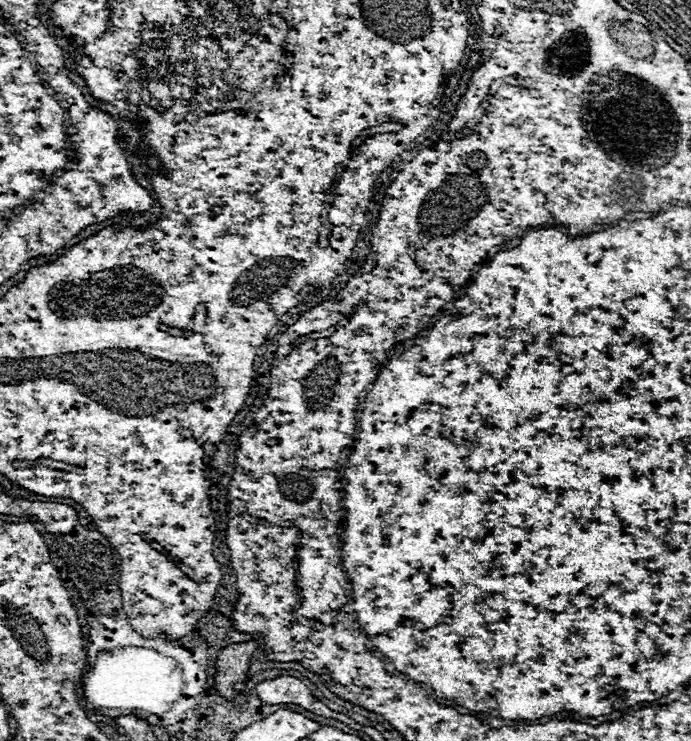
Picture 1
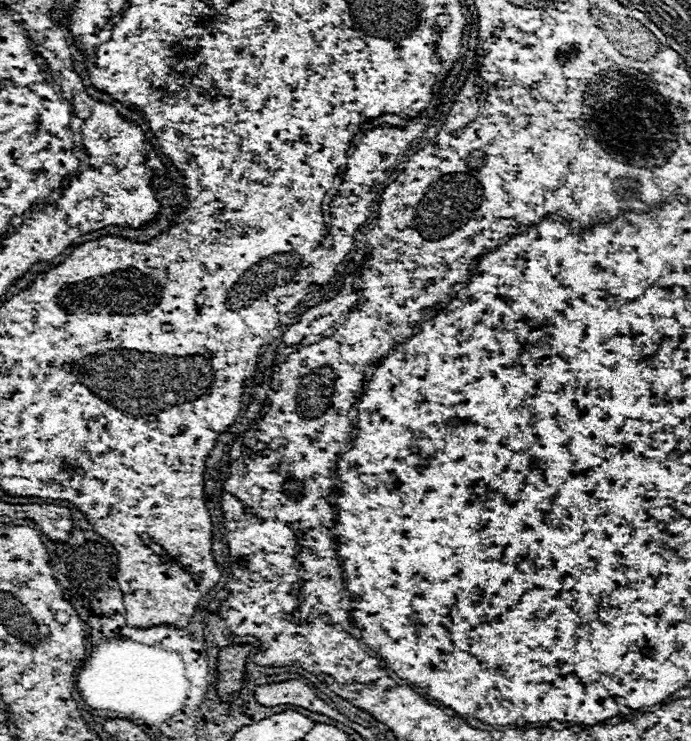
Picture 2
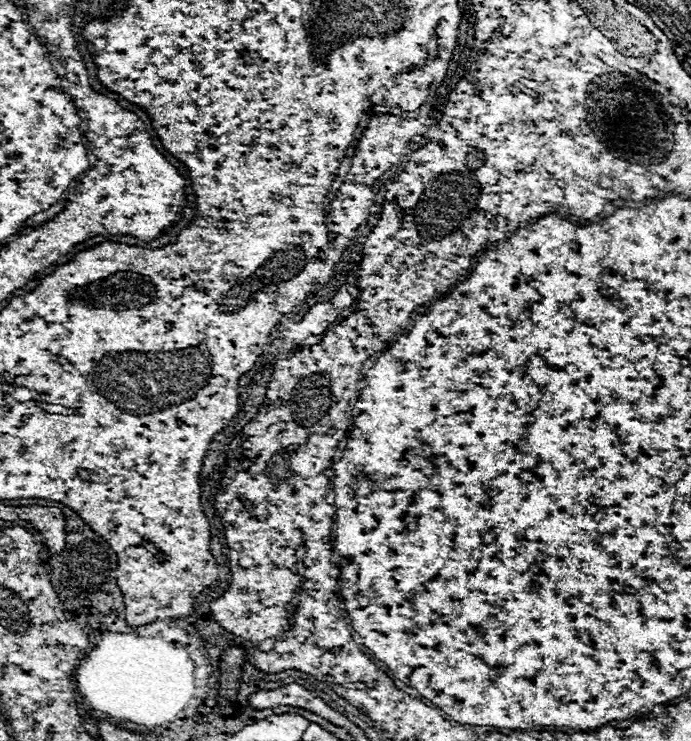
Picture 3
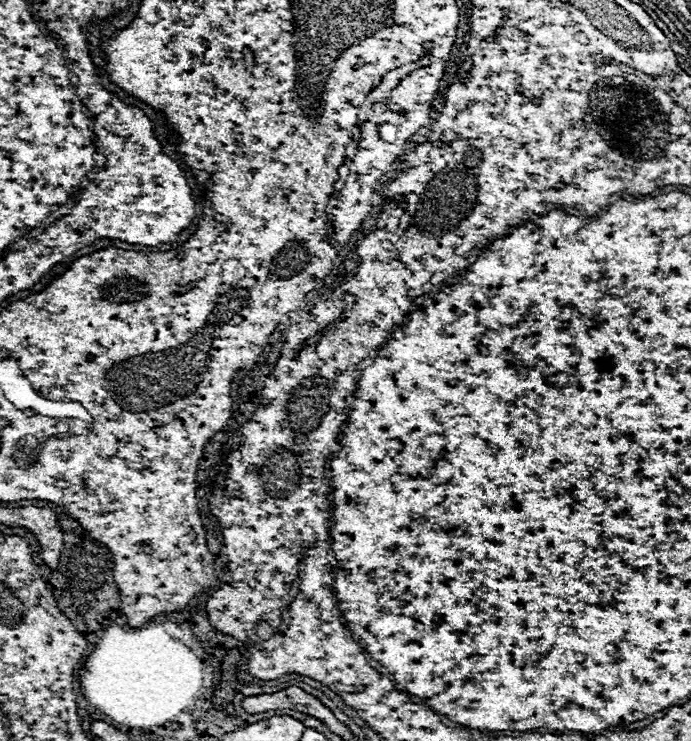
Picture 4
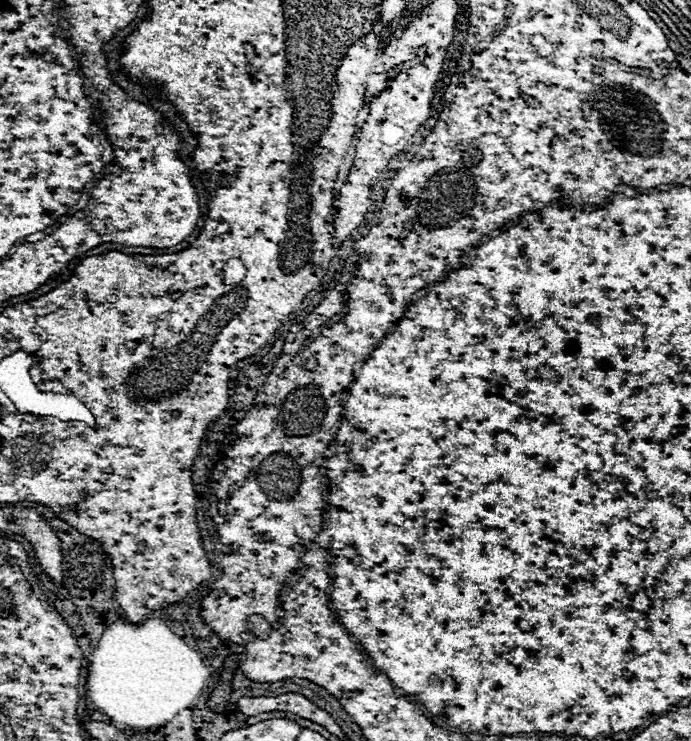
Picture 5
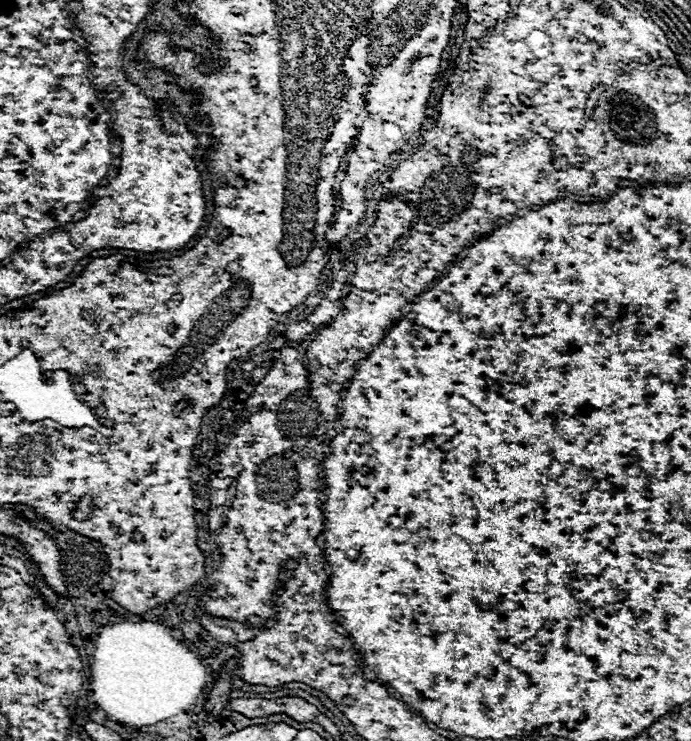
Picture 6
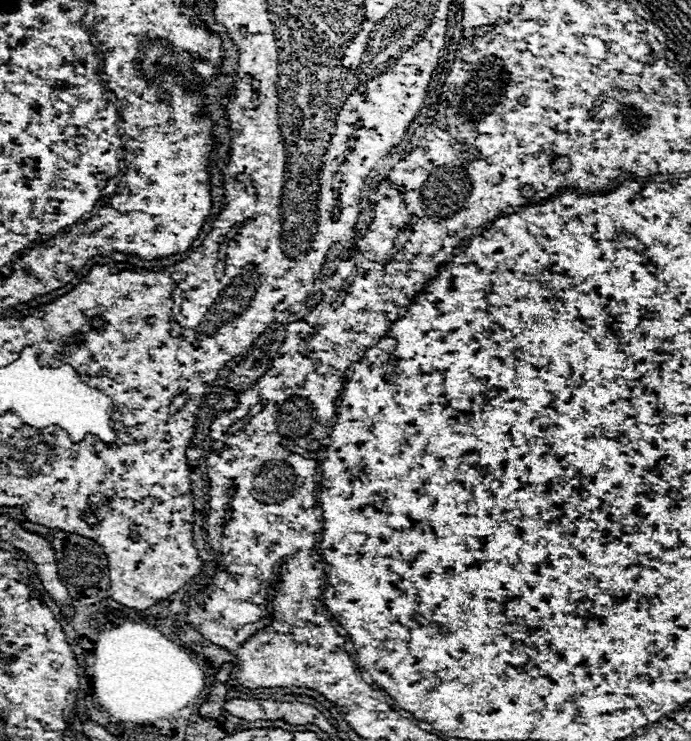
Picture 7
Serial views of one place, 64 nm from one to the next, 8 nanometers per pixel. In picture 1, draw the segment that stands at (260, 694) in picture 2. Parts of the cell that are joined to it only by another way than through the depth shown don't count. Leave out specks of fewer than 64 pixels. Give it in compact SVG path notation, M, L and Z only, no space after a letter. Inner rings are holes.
M278 676L274 680L262 680L256 686L256 694L266 704L298 704L318 716L332 718L332 710L324 706L306 684L294 676Z

